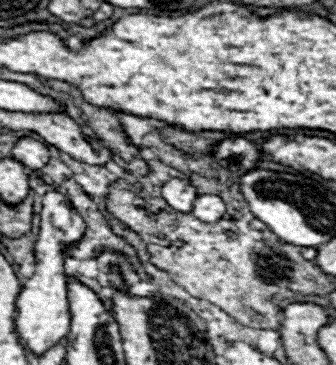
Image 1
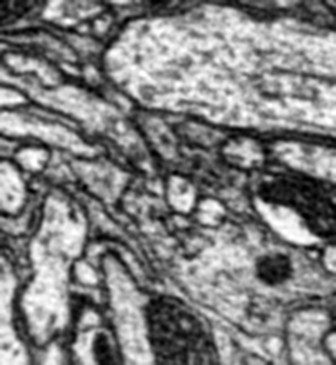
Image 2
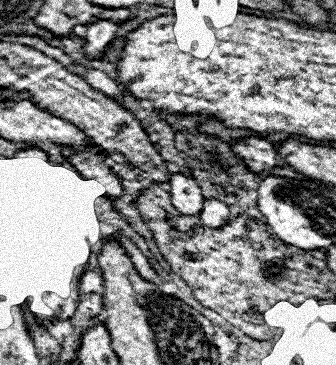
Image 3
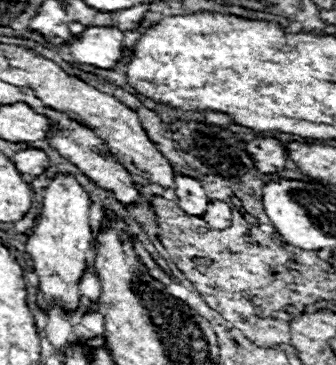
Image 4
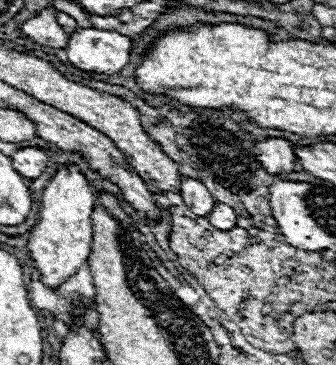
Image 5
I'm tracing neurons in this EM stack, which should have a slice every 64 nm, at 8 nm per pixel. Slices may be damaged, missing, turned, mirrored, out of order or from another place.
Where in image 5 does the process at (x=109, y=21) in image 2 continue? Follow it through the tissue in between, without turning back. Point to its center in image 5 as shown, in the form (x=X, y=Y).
(x=92, y=50)

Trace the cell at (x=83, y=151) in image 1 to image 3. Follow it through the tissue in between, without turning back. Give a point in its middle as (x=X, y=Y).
(x=20, y=121)

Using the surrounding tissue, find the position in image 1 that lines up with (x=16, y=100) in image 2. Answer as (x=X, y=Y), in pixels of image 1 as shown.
(x=19, y=95)

